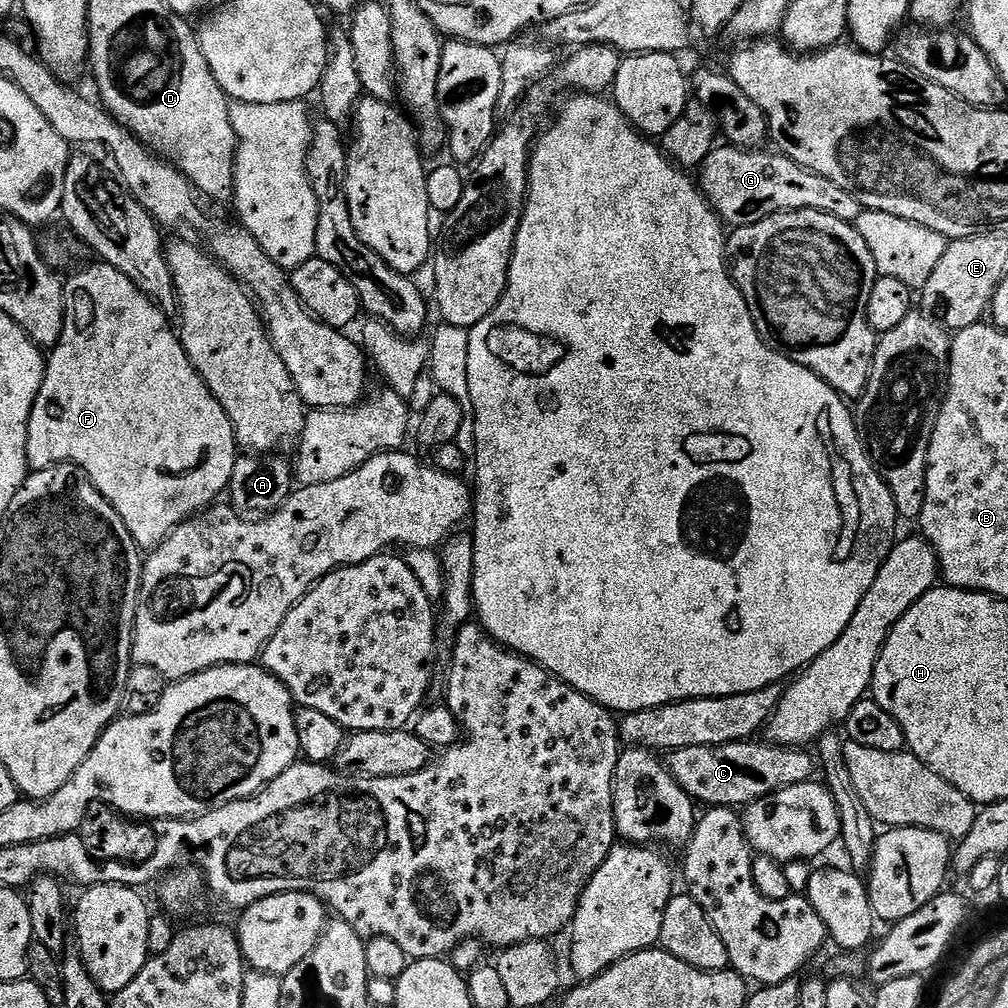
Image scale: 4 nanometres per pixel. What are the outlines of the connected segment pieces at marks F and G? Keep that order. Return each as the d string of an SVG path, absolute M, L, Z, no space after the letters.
M95 263L81 267L72 274L77 276L70 277L64 284L64 329L56 347L51 349L47 357L42 390L32 407L26 438L26 458L32 472L46 470L53 464L78 466L90 478L93 486L111 502L114 510L118 510L122 522L126 522L126 530L130 530L134 538L136 547L151 550L168 539L178 525L184 524L205 508L215 505L227 493L228 483L234 474L238 445L230 418L224 413L218 398L214 398L198 370L194 370L186 350L180 344L179 335L174 331L173 325L172 328L168 325L169 317L153 300L146 298L146 294L142 294L142 290L138 290L138 286L134 286L134 282L126 278L126 274L114 270L114 266L109 264Z
M716 146L705 158L698 172L698 183L708 205L729 229L762 222L762 218L770 218L779 212L798 210L818 210L849 222L860 219L862 209L854 194L842 190L842 186L834 186L830 178L806 170L789 156L775 151L723 147Z

